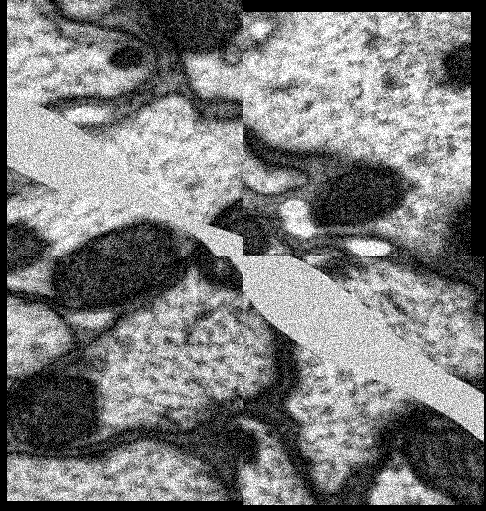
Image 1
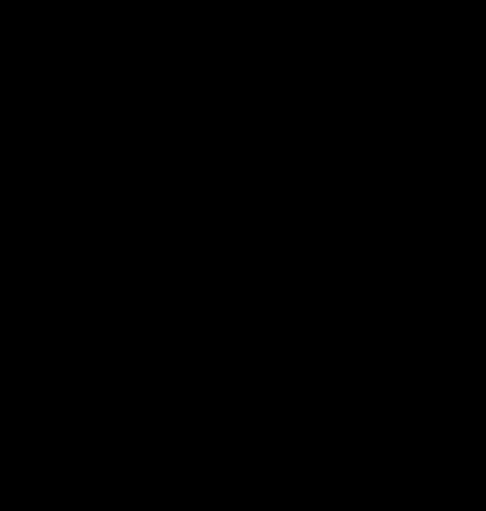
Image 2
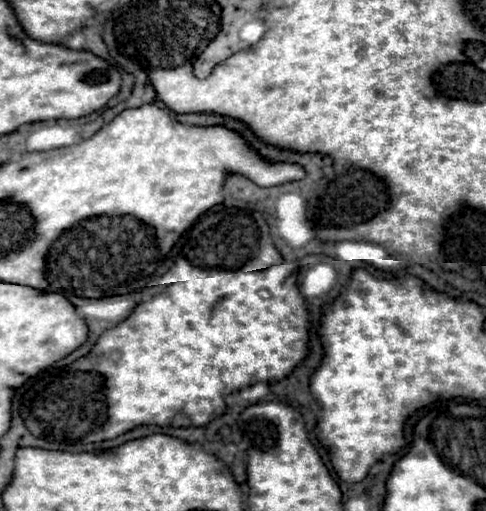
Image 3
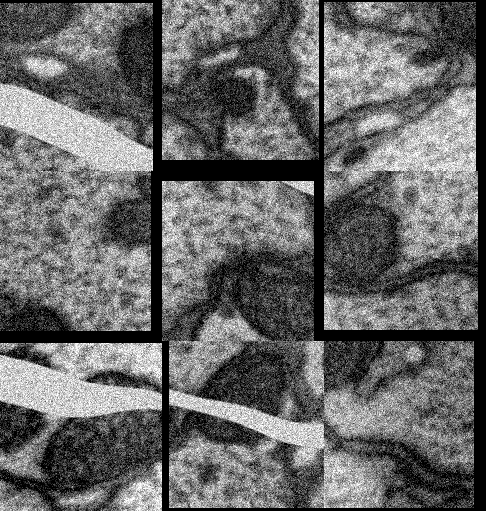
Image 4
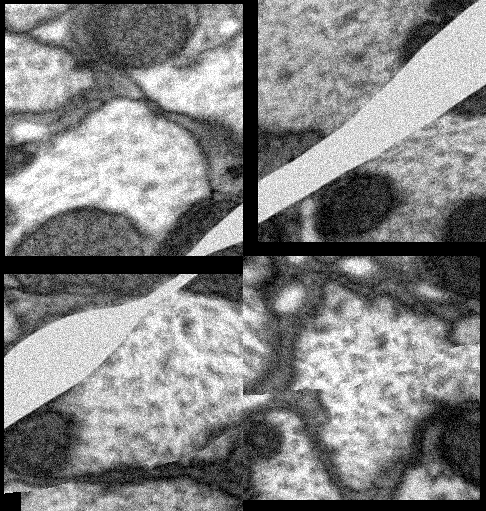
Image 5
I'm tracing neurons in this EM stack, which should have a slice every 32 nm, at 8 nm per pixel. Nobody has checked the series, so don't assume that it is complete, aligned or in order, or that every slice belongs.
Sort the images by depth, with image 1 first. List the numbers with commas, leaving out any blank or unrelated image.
1, 3, 4, 5

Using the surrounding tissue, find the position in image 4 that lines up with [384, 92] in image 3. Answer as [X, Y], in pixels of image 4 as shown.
[67, 233]

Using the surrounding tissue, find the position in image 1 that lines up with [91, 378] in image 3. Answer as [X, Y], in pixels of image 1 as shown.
[75, 384]

